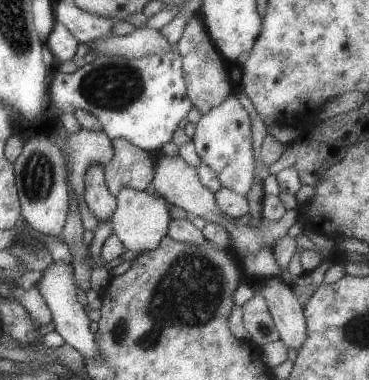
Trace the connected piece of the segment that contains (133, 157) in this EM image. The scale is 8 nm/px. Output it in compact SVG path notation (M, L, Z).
M114 138L112 143L114 155L104 165L110 192L118 196L124 188L150 190L152 179L155 179L150 152L135 146L128 138Z

